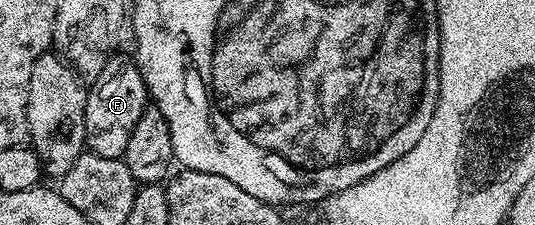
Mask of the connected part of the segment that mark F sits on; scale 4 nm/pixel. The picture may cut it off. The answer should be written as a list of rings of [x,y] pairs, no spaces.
[[[111,56],[104,71],[93,78],[86,94],[86,149],[105,157],[122,157],[128,147],[128,139],[132,139],[132,131],[136,131],[136,123],[140,123],[140,115],[147,107],[146,84],[137,64],[131,58],[129,61],[126,57]]]

